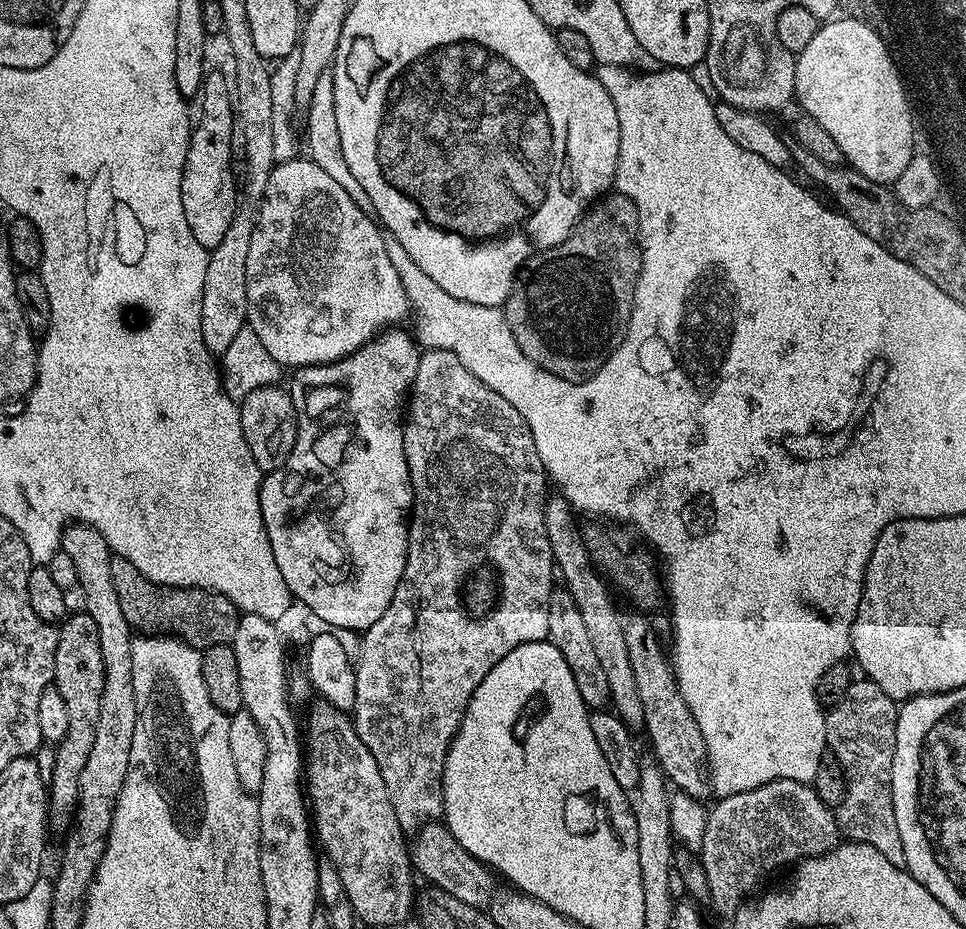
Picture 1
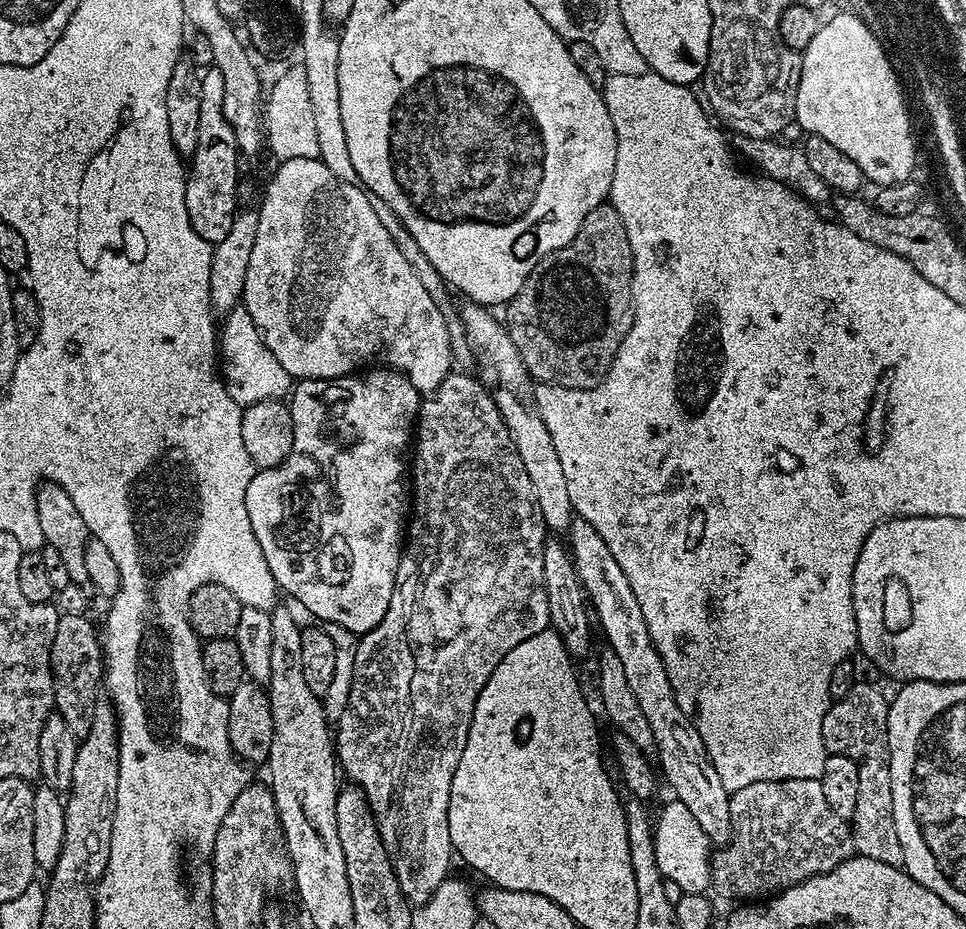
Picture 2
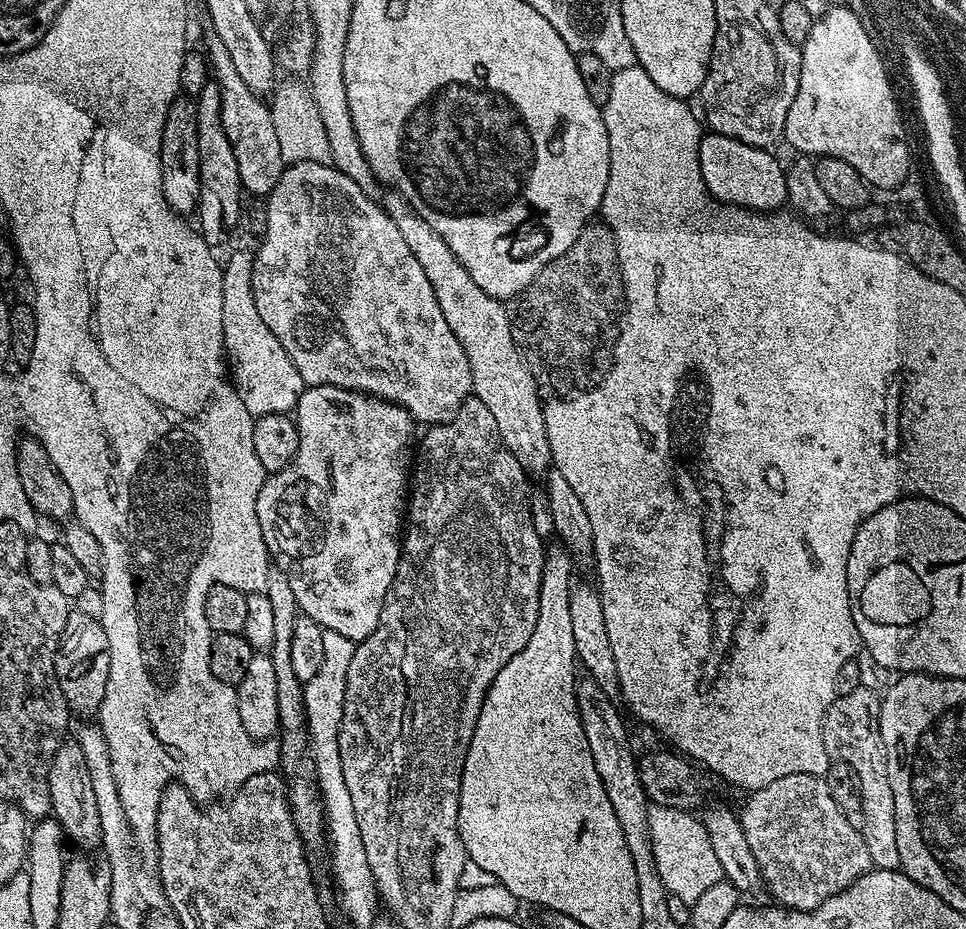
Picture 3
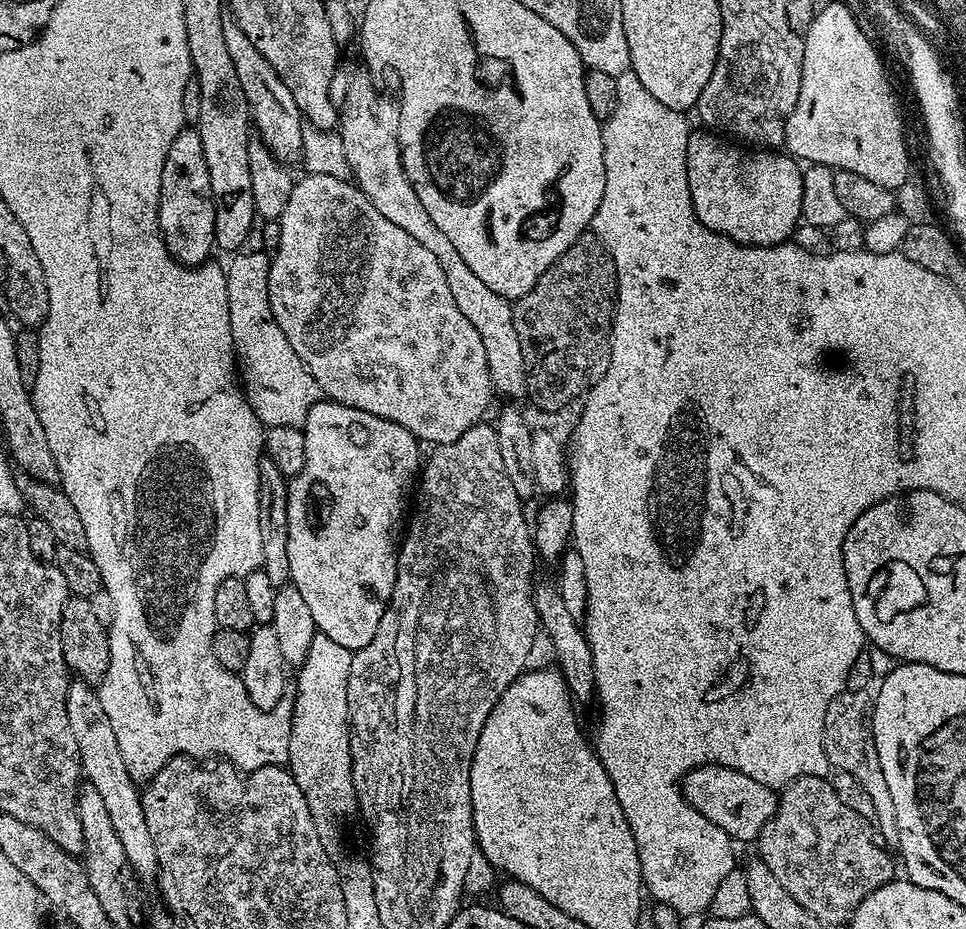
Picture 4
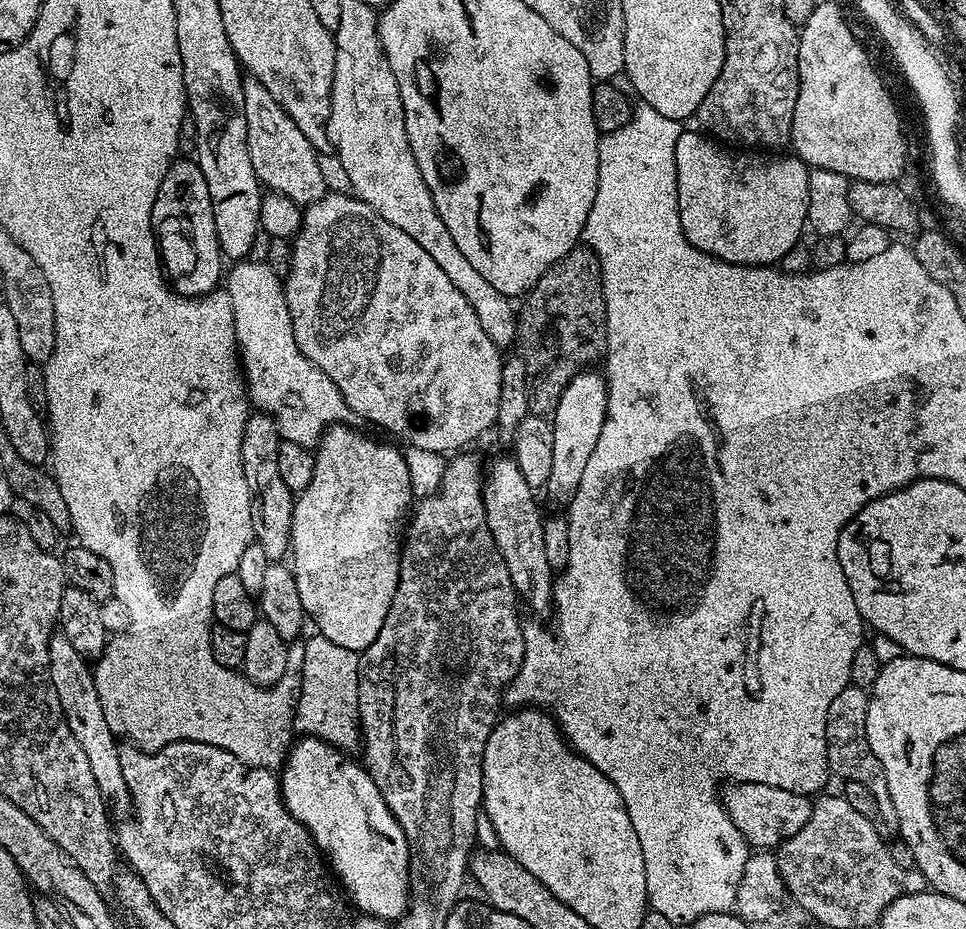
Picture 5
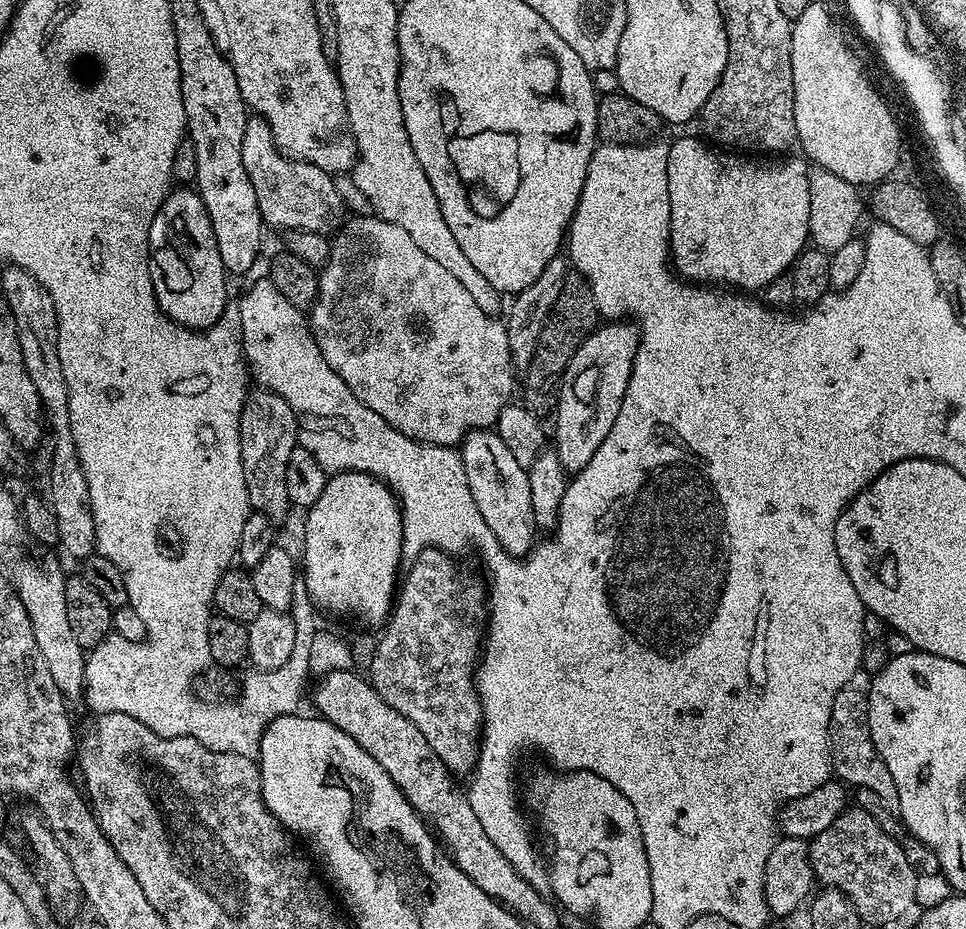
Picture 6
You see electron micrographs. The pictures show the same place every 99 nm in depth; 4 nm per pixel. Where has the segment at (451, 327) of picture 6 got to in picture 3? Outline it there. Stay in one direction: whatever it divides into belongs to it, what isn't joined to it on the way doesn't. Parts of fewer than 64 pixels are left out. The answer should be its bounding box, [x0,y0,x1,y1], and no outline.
[252,162,472,426]

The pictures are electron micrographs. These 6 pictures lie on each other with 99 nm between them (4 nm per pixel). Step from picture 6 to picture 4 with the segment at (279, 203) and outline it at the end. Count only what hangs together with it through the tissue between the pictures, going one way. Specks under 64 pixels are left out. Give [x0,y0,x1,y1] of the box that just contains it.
[222,20,304,166]

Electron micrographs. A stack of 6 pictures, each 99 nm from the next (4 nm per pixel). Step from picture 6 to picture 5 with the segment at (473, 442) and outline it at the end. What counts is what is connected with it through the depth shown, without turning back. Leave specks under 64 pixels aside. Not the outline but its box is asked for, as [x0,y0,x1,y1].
[484,459,554,617]

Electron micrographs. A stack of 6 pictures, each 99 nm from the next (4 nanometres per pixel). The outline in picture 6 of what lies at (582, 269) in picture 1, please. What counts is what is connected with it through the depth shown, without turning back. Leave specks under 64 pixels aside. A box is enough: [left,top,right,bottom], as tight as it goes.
[522,279,598,418]

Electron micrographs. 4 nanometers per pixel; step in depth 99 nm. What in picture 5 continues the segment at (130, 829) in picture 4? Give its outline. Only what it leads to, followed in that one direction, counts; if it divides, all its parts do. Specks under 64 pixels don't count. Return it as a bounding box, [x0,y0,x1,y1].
[48,634,128,809]

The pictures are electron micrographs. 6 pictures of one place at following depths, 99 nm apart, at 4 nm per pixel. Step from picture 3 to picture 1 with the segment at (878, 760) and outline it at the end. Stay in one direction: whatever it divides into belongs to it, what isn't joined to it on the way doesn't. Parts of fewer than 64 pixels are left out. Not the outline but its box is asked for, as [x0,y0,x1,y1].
[824,679,903,865]

